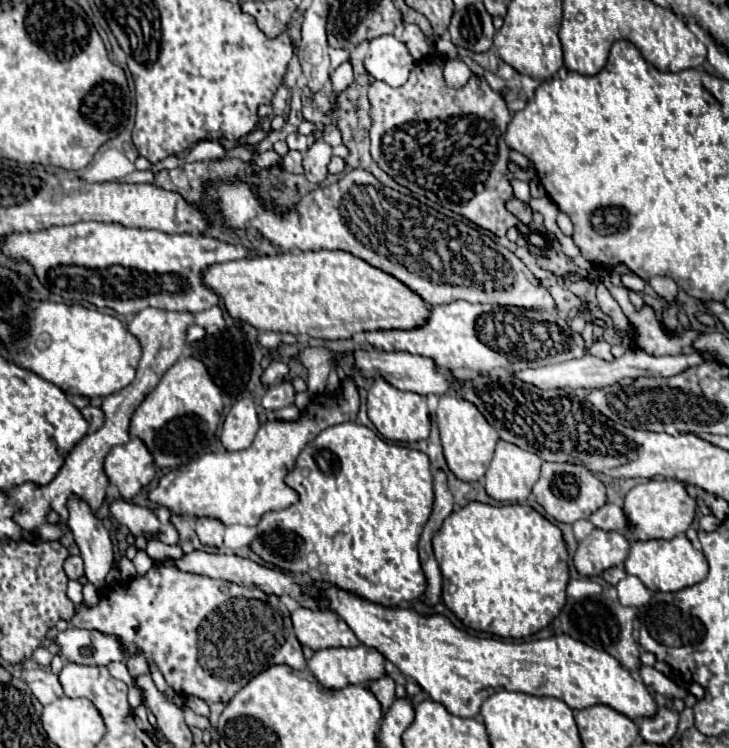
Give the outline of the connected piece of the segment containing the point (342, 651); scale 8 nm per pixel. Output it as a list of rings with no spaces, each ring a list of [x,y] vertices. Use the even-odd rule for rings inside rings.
[[[366,645],[322,649],[308,659],[308,671],[322,687],[336,691],[384,675],[384,655]]]

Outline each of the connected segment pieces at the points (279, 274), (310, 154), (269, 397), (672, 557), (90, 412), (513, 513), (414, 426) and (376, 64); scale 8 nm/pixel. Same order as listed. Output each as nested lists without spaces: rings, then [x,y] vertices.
[[[306,251],[246,257],[210,265],[202,281],[222,297],[226,311],[260,331],[350,339],[354,333],[418,327],[426,321],[426,303],[392,275],[346,251]]]
[[[316,139],[316,141],[308,147],[308,151],[306,151],[306,155],[304,155],[304,163],[302,163],[302,165],[304,165],[304,175],[306,175],[306,179],[312,181],[312,183],[324,181],[326,175],[328,175],[326,165],[328,165],[330,157],[332,157],[332,147],[330,147],[324,139]]]
[[[284,381],[280,385],[272,385],[268,387],[268,391],[262,397],[262,407],[266,411],[276,411],[280,407],[288,407],[294,403],[294,389],[290,385],[290,381]]]
[[[676,535],[670,541],[652,539],[652,541],[634,541],[630,545],[630,555],[624,563],[628,575],[638,577],[650,591],[680,591],[702,581],[708,573],[708,563],[702,551],[694,549],[686,535]]]
[[[88,405],[88,407],[82,409],[82,415],[90,423],[90,431],[98,431],[98,427],[102,427],[102,423],[104,423],[102,409],[98,409],[98,407],[90,407]]]
[[[472,501],[454,511],[432,539],[434,555],[442,569],[442,601],[470,629],[498,637],[522,639],[544,629],[566,603],[568,553],[562,533],[528,505],[492,507]]]
[[[376,379],[368,391],[368,419],[374,423],[380,435],[398,443],[416,443],[428,439],[430,417],[426,407],[426,397],[412,391],[398,391],[384,379]]]
[[[382,35],[378,39],[372,39],[364,57],[366,71],[374,79],[384,81],[390,87],[404,85],[414,63],[416,61],[408,53],[406,45],[394,35]]]

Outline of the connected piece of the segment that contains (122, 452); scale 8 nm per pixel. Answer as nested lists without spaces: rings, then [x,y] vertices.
[[[130,439],[128,443],[114,447],[114,449],[106,455],[106,459],[104,459],[104,473],[106,473],[108,481],[118,487],[120,495],[122,495],[126,501],[130,501],[144,485],[148,485],[148,483],[154,479],[154,473],[156,473],[156,471],[154,471],[154,459],[152,459],[152,455],[146,451],[146,445],[144,445],[140,439]]]

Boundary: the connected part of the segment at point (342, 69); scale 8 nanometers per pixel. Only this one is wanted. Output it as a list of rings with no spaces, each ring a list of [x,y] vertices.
[[[342,63],[334,73],[332,73],[332,91],[340,93],[352,83],[352,67],[350,63]]]

